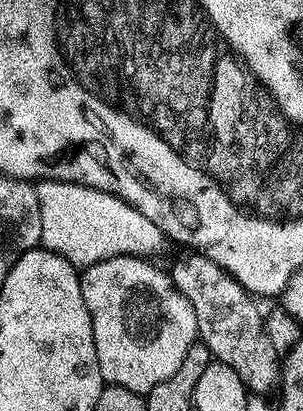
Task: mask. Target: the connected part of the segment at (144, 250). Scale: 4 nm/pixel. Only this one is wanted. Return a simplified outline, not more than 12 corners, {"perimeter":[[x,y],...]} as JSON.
{"perimeter":[[36,183],[40,245],[78,268],[167,239],[123,199]]}

